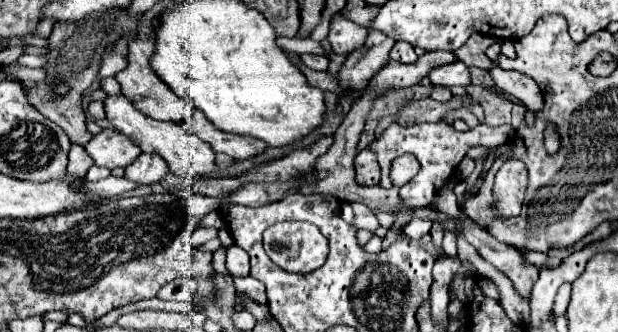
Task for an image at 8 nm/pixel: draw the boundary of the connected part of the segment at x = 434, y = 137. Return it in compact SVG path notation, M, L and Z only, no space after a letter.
M436 122L436 124L414 124L414 126L406 126L402 128L400 124L392 124L380 140L376 140L370 148L376 150L378 154L378 164L382 168L382 178L380 178L380 188L392 188L392 180L390 180L390 166L392 160L398 158L400 154L412 154L416 156L416 160L420 162L420 172L399 189L399 197L406 208L426 208L432 198L436 196L436 192L444 186L444 182L452 176L452 172L456 170L456 166L460 164L460 160L464 158L464 152L474 146L474 144L484 144L484 146L492 146L496 144L494 140L494 132L482 128L478 132L478 140L474 138L474 130L470 132L456 132L452 126L448 126L446 122Z

